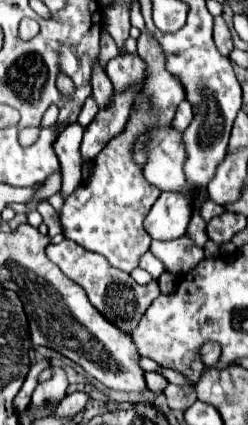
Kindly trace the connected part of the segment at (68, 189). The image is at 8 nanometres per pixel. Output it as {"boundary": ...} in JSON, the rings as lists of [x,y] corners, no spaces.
{"boundary":[[[80,123],[68,125],[54,143],[56,155],[62,165],[62,195],[68,197],[82,181],[84,159],[80,155],[80,139],[84,137],[84,127]]]}

